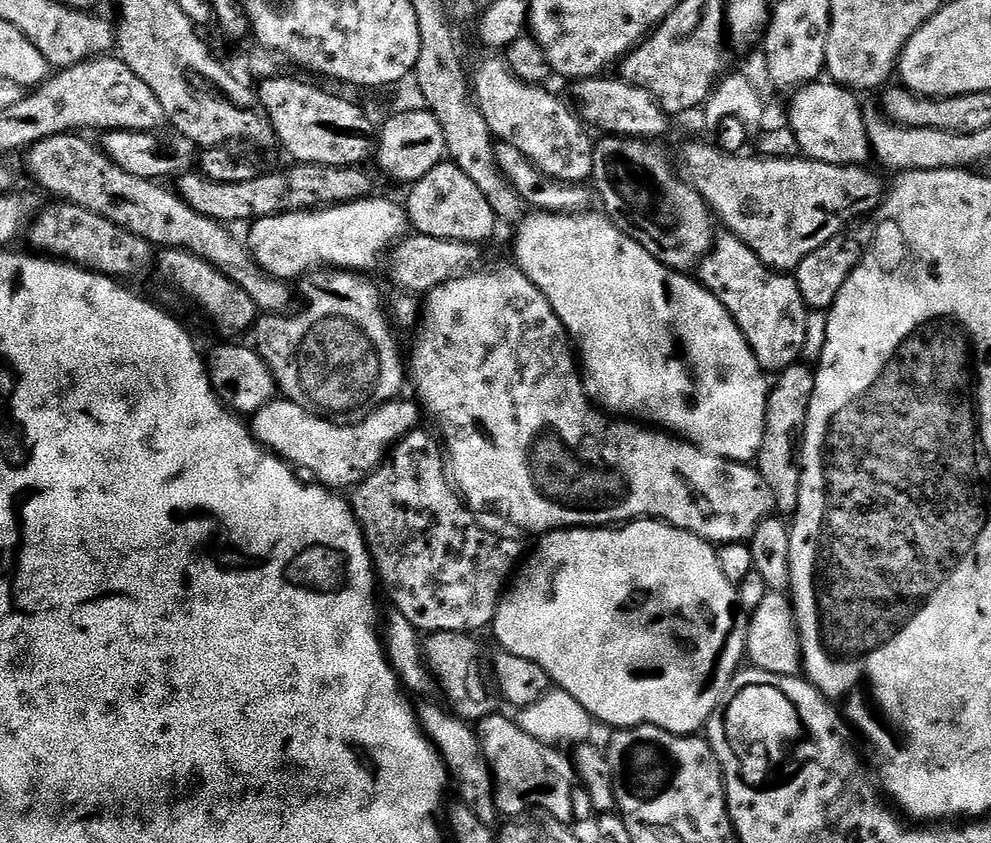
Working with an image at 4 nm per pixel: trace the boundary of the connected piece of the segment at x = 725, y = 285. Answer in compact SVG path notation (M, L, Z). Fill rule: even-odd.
M715 233L712 251L698 265L698 279L736 320L754 358L768 374L785 372L803 354L809 307L798 290L796 277L768 267L734 233Z

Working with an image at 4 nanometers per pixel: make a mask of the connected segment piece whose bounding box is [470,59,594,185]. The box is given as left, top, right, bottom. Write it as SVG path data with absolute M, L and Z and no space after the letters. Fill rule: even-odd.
M500 59L482 61L476 73L473 76L471 73L470 88L482 118L486 118L486 126L490 126L493 137L499 143L522 150L528 161L552 180L583 185L591 181L594 170L593 137L588 137L589 129L582 123L581 117L571 107L568 109L554 93L547 92L547 87L523 84L514 78L507 63Z

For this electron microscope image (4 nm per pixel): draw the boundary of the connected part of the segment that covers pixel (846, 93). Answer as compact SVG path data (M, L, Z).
M813 82L791 93L792 105L788 108L787 127L798 138L801 153L809 160L821 160L827 164L867 165L873 159L872 143L868 140L868 121L865 109L860 109L857 93L835 82Z

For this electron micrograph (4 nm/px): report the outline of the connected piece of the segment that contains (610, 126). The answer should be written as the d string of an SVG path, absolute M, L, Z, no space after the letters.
M607 75L592 76L589 80L577 80L571 85L579 115L593 129L601 128L601 133L610 136L627 136L633 140L647 141L656 138L652 136L667 134L670 117L653 96L619 78L608 79Z

